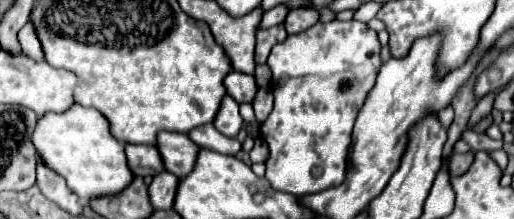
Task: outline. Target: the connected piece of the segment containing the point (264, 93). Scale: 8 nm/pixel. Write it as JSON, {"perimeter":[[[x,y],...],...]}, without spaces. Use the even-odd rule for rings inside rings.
{"perimeter":[[[261,88],[257,92],[257,98],[253,100],[253,108],[255,108],[255,116],[259,122],[265,122],[271,108],[273,108],[273,90],[271,88]]]}

